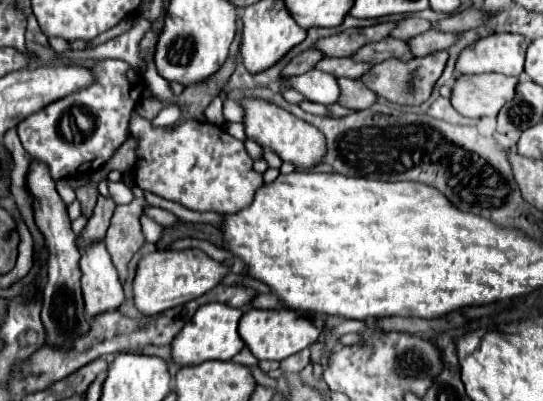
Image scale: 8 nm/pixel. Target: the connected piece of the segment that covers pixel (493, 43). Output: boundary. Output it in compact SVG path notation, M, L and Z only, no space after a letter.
M496 33L466 47L456 63L460 75L502 73L518 77L524 71L526 39L514 33Z

